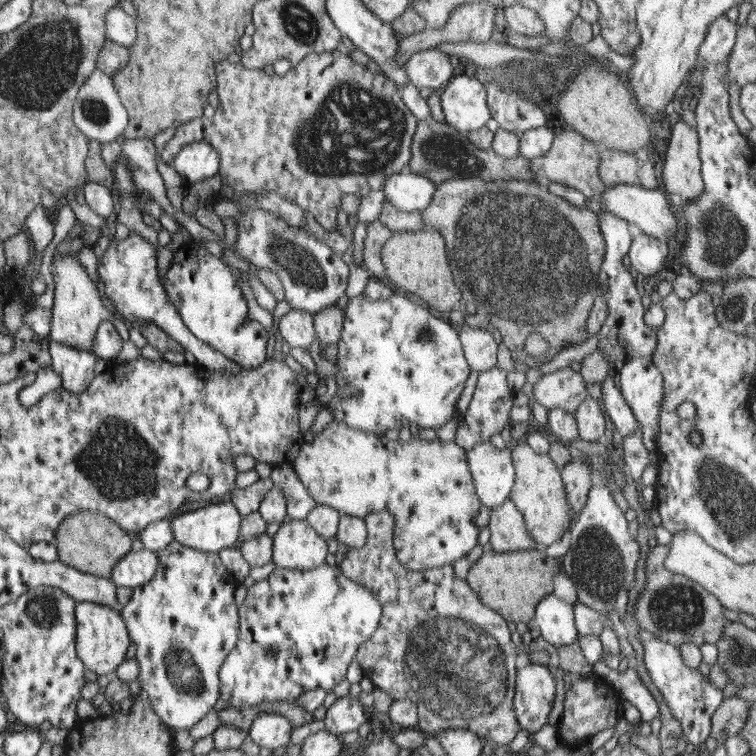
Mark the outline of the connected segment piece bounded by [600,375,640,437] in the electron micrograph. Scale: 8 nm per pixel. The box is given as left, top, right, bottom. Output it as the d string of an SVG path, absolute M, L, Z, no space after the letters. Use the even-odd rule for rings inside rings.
M606 375L600 383L600 401L604 402L604 408L608 412L608 418L614 423L615 430L618 430L623 437L631 435L640 427L640 424L636 420L632 409L626 404L617 382L612 376Z

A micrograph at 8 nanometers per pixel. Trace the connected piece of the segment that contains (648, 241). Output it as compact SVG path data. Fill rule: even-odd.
M642 234L633 238L628 256L632 267L648 277L657 274L668 265L670 248L668 242Z

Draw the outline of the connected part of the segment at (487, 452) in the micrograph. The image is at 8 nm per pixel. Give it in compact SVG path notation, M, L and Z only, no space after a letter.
M490 441L475 444L467 451L468 467L475 479L475 491L491 510L509 498L514 486L515 469L511 446L498 449Z

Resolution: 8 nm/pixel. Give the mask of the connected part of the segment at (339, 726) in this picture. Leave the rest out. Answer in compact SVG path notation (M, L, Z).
M349 695L337 698L334 704L330 705L324 718L325 731L334 734L336 737L346 732L358 731L364 724L364 708Z

